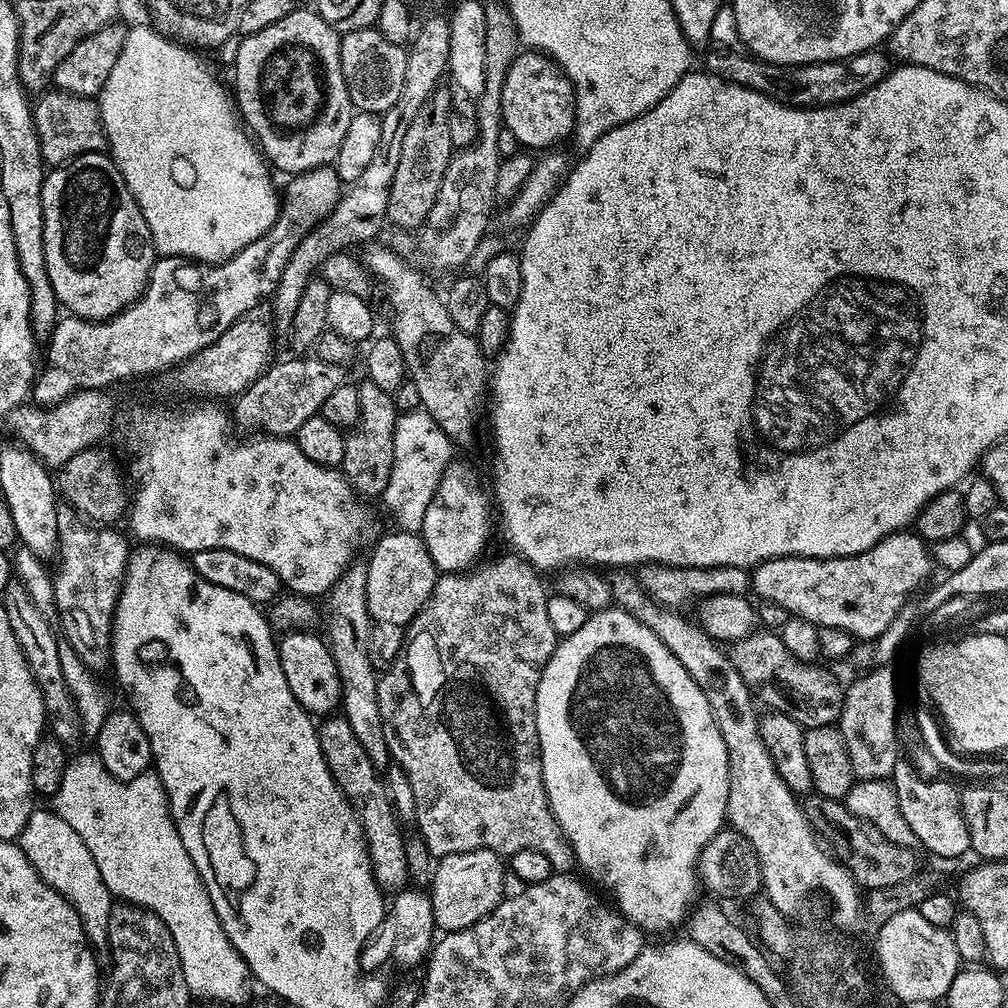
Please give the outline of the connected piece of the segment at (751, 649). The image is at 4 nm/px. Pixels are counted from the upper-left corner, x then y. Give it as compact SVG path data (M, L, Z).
M755 630L735 641L727 649L727 653L734 670L742 674L742 682L746 682L753 694L758 693L761 705L768 704L764 706L785 712L803 729L835 725L839 721L840 711L844 708L845 685L836 681L836 676L830 669L819 668L819 663L794 658L775 631Z

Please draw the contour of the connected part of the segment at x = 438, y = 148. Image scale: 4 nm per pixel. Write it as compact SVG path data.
M436 90L418 114L410 121L407 133L403 136L402 152L399 155L398 170L394 173L393 181L389 186L389 202L387 210L387 223L400 230L416 230L423 225L424 220L430 214L434 202L438 198L438 190L442 186L442 178L446 174L446 166L452 161L454 149L450 142L450 118L448 111L452 109L453 97L447 96L442 90Z

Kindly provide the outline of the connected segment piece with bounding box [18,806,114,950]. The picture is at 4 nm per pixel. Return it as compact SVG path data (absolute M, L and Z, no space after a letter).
M33 807L30 818L26 818L26 826L22 826L18 837L22 854L26 854L38 875L55 892L62 894L70 906L74 906L84 933L88 935L89 945L96 950L107 949L113 894L106 882L102 882L102 874L98 874L94 857L90 855L90 850L86 850L86 842L82 842L78 833L68 823L62 822L56 812L44 808Z

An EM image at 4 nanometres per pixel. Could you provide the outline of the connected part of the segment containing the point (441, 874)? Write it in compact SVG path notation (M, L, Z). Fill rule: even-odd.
M466 850L458 854L446 854L436 861L436 873L430 885L430 899L432 901L432 913L437 929L441 933L457 932L463 928L469 928L477 924L482 917L488 916L505 899L503 894L503 878L506 871L505 861L500 853L494 850Z

